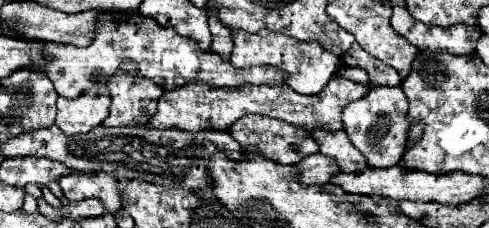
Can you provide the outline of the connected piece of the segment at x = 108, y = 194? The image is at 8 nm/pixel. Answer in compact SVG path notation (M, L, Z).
M105 172L96 174L70 174L60 178L60 186L68 200L98 198L108 210L118 212L122 208L118 196L118 182Z

